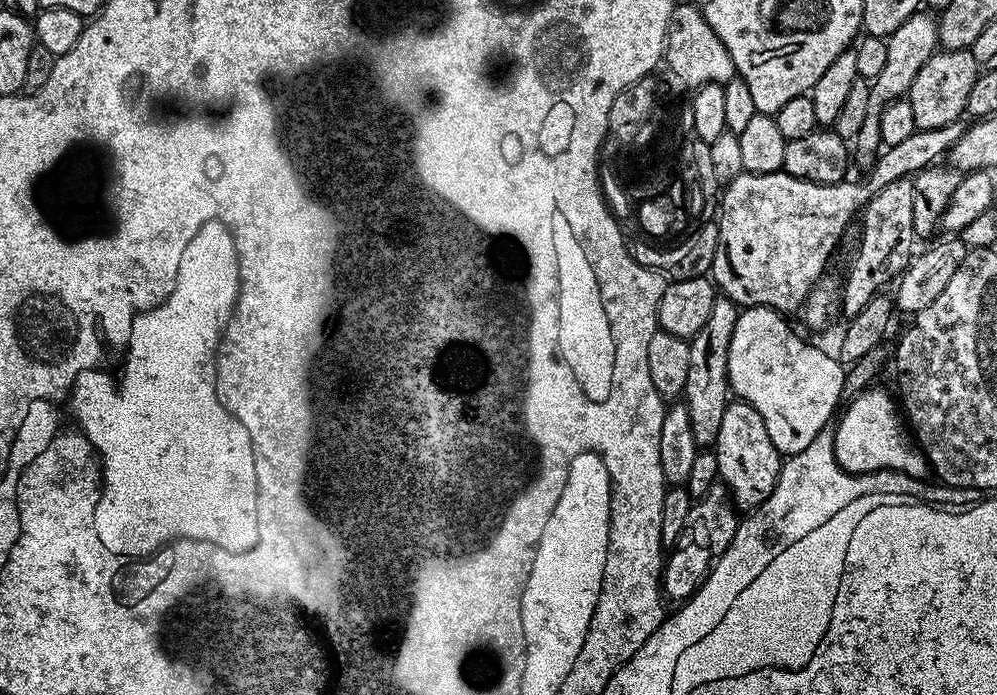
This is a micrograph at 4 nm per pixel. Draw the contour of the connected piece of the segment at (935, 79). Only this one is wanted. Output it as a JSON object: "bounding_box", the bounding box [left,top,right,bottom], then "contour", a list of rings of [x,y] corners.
{"bounding_box":[906,49,980,130],"contour":[[[971,49],[938,50],[918,72],[906,97],[914,114],[917,130],[940,129],[961,119],[967,111],[970,92],[980,73],[980,65]]]}

